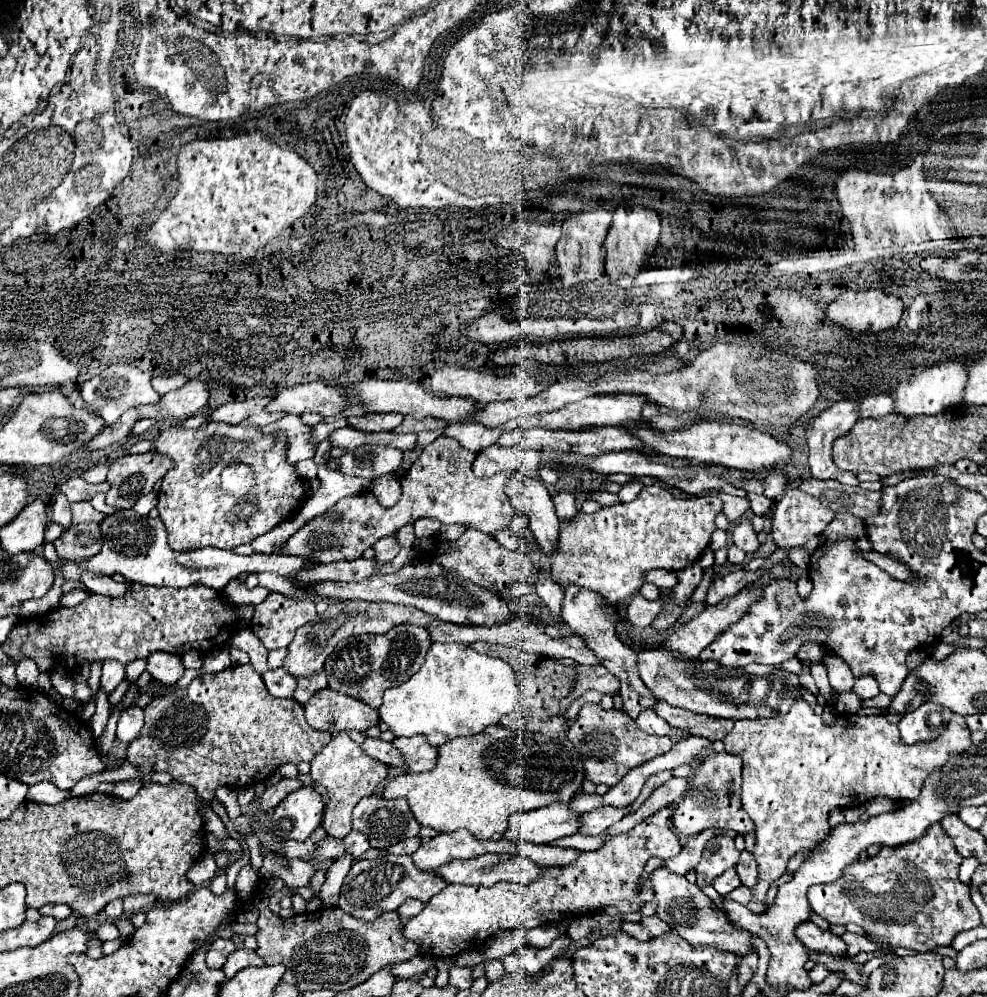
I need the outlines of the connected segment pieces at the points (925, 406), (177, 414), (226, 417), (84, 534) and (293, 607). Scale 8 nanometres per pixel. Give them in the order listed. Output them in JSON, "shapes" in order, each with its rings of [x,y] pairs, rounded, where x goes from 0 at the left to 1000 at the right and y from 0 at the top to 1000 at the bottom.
{"shapes":[[[[956,363],[956,365],[948,365],[928,377],[924,377],[922,381],[914,383],[904,393],[906,415],[916,417],[916,419],[924,419],[930,415],[952,415],[965,407],[971,407],[975,391],[979,387],[979,377],[981,377],[979,373],[981,373],[979,367],[973,363]]],[[[190,383],[184,389],[170,393],[158,405],[138,407],[142,419],[166,421],[166,419],[193,419],[211,401],[211,391],[205,383]]],[[[255,399],[255,401],[247,401],[247,403],[233,403],[233,405],[219,409],[215,415],[211,415],[209,423],[270,427],[288,417],[288,415],[270,413],[267,409],[272,403],[274,403],[274,399]]],[[[77,526],[71,532],[65,532],[63,538],[55,544],[57,556],[65,564],[81,564],[101,554],[103,536],[99,526]]],[[[274,594],[272,600],[259,608],[253,622],[255,634],[267,646],[272,654],[288,650],[296,644],[298,634],[320,620],[320,610],[316,604],[302,604],[284,600],[284,596]]]]}

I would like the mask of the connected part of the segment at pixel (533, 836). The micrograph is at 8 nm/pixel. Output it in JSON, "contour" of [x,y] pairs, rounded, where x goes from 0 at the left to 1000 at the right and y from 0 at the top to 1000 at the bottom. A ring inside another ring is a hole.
{"contour":[[[557,806],[539,814],[519,816],[511,843],[519,847],[557,847],[565,841],[586,835],[586,816],[578,814],[573,806]]]}

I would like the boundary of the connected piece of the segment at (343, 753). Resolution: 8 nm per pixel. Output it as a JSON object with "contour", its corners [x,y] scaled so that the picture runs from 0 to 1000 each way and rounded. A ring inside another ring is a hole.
{"contour":[[[349,736],[338,738],[336,744],[332,748],[328,748],[328,752],[324,752],[324,756],[320,756],[320,760],[314,764],[314,768],[316,768],[316,772],[314,772],[316,782],[320,786],[328,788],[332,792],[332,798],[334,798],[334,804],[332,804],[326,828],[332,835],[332,839],[347,843],[357,832],[357,820],[355,818],[357,818],[359,808],[367,800],[379,796],[379,792],[391,782],[393,768],[383,764],[383,762],[373,760],[365,752],[365,746],[357,744]]]}

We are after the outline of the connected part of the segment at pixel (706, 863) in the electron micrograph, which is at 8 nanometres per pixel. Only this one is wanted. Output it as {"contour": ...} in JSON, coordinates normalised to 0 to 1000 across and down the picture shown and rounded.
{"contour":[[[723,839],[713,849],[711,863],[705,869],[705,875],[707,875],[705,887],[709,891],[719,889],[723,885],[723,881],[727,881],[734,873],[738,873],[740,869],[746,869],[748,859],[750,859],[750,855],[744,849],[744,841],[740,841],[740,839]]]}

